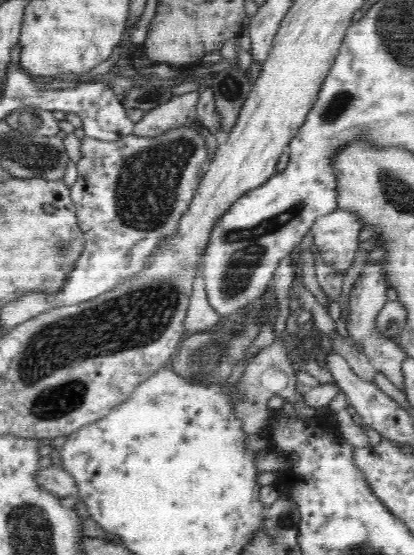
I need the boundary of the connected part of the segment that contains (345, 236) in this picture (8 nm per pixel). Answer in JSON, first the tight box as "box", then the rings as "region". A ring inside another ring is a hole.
{"box":[311,208,361,273],"region":[[[338,208],[327,213],[311,227],[313,242],[318,249],[316,255],[326,266],[336,272],[346,273],[356,257],[356,249],[360,245],[361,214],[355,211]]]}

